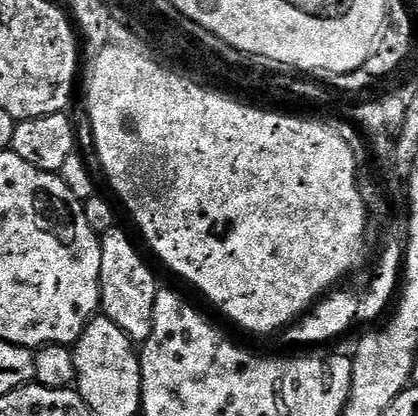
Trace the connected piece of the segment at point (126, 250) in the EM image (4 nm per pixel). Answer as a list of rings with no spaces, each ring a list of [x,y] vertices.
[[[121,228],[103,231],[100,238],[102,248],[102,272],[100,273],[100,305],[103,317],[114,320],[122,332],[134,344],[143,344],[154,328],[154,304],[161,287],[156,283],[156,274],[140,255],[132,238]]]

